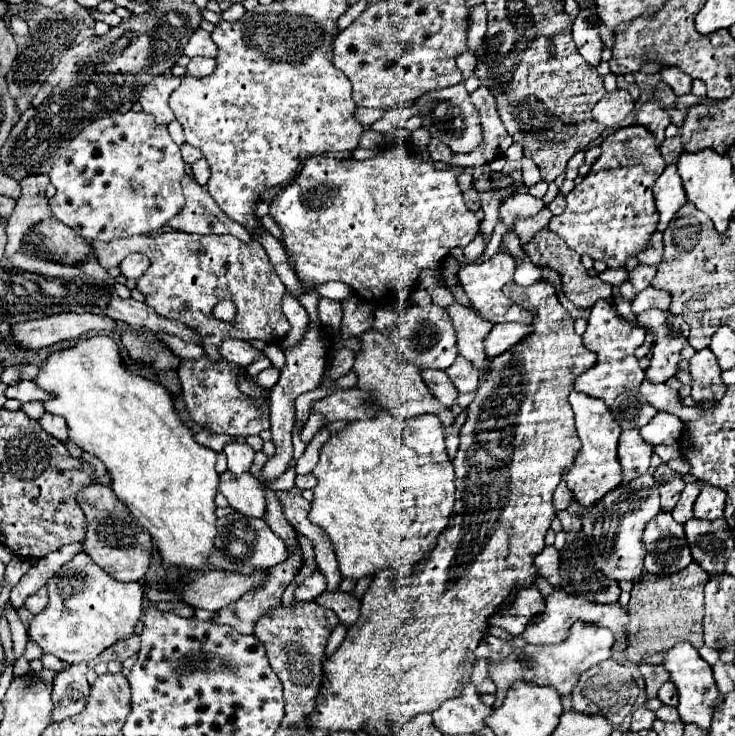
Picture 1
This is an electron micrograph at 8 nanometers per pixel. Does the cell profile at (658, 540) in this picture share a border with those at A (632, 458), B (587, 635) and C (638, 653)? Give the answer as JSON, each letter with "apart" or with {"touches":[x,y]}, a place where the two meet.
{"A":"apart","B":"apart","C":{"touches":[669,573]}}

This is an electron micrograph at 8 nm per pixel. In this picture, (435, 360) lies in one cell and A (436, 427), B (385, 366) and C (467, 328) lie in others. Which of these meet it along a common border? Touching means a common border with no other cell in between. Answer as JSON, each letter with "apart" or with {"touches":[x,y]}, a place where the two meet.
{"A":"apart","B":{"touches":[402,356]},"C":{"touches":[453,328]}}

